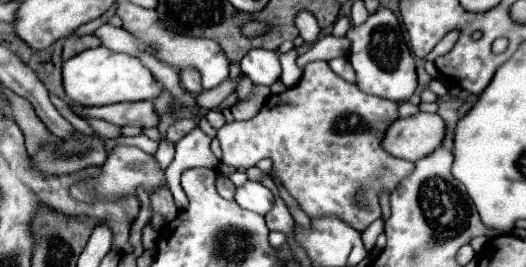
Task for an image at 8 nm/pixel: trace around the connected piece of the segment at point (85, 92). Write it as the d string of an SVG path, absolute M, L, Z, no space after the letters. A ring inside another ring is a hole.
M97 46L97 48L91 48L91 50L85 50L73 58L69 58L65 64L63 64L63 86L65 86L65 92L67 96L77 102L77 104L83 104L83 106L105 106L105 104L117 104L117 102L133 102L133 98L137 100L153 100L161 94L161 84L155 80L155 76L149 72L149 68L145 68L141 64L139 58L135 56L129 56L129 54L117 54L117 52L111 52L109 48L105 46Z

